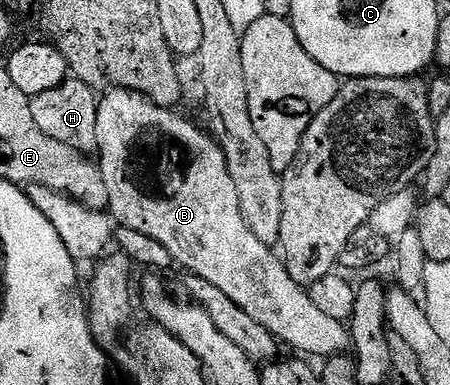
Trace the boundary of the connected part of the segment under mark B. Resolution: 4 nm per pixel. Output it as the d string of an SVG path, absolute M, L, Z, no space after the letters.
M111 88L99 97L98 111L96 112L96 136L94 137L96 161L102 167L104 184L108 187L108 200L110 201L108 210L113 221L118 226L127 226L136 232L144 232L144 236L152 236L152 240L160 240L160 244L164 244L164 248L168 248L168 252L172 252L175 263L179 267L183 266L183 271L208 280L208 284L216 284L216 288L220 288L220 292L224 292L224 296L228 296L228 300L232 300L232 304L244 308L244 312L248 312L248 316L252 316L252 320L256 320L256 324L268 328L268 332L272 332L272 336L277 338L283 347L291 346L294 349L291 351L302 356L309 356L311 359L318 358L317 360L325 360L331 358L333 354L349 351L351 345L347 323L332 320L332 316L320 312L320 308L316 308L316 304L312 304L310 295L304 287L296 284L296 280L292 280L292 276L286 271L286 263L282 261L281 257L271 247L265 246L260 240L256 240L256 236L252 236L248 224L244 224L244 216L240 212L240 192L236 192L236 183L232 181L232 176L228 172L228 164L224 160L224 152L220 149L218 143L210 137L203 127L201 130L200 127L193 126L188 119L181 118L180 115L174 113L178 112L164 106L157 106L152 100L148 100L134 90Z

